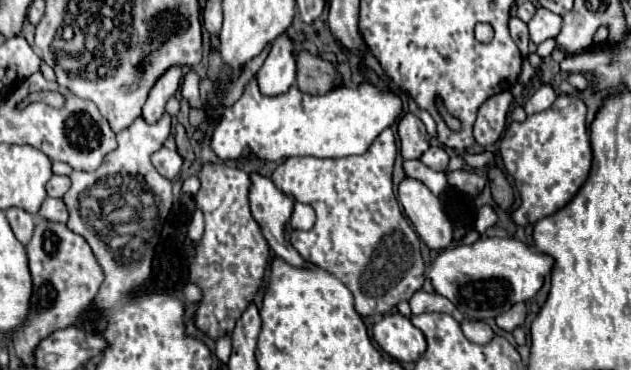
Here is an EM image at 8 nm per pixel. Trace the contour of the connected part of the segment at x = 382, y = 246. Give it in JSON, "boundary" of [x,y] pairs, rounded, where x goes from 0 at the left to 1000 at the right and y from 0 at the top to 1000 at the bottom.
{"boundary":[[[621,349],[605,354],[596,381],[574,419],[542,430],[504,430],[504,424],[456,424],[431,468],[434,495],[460,522],[469,543],[488,549],[501,570],[501,603],[491,624],[463,624],[460,657],[482,695],[485,711],[513,722],[532,743],[564,808],[564,841],[571,851],[609,851],[618,846],[634,814],[647,814],[656,786],[672,765],[672,705],[666,689],[666,646],[659,641],[650,597],[634,570],[621,511],[621,446],[628,435],[631,397]]]}

